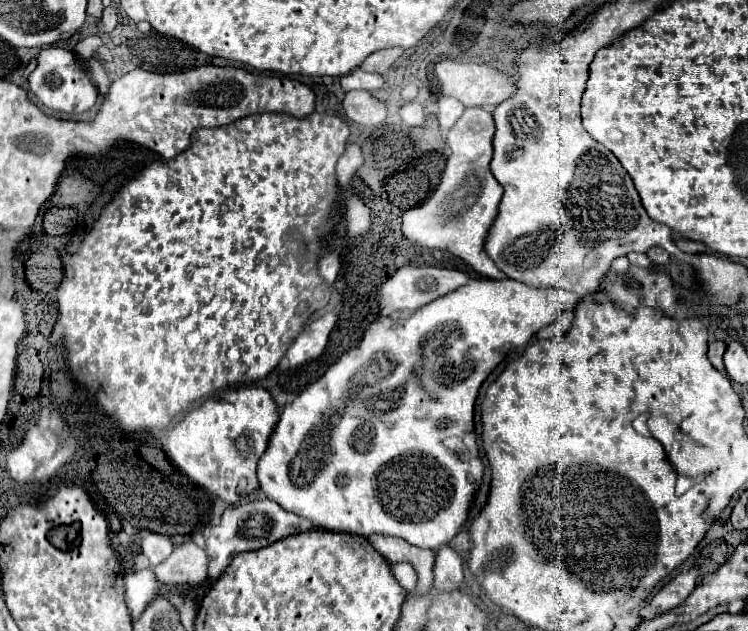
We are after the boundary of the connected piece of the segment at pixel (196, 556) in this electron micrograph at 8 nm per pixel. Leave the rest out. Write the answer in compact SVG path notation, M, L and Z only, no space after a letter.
M185 541L173 549L173 559L171 555L159 565L159 577L161 583L189 583L189 585L199 585L207 579L207 565L209 557L205 549L197 547L193 541Z

